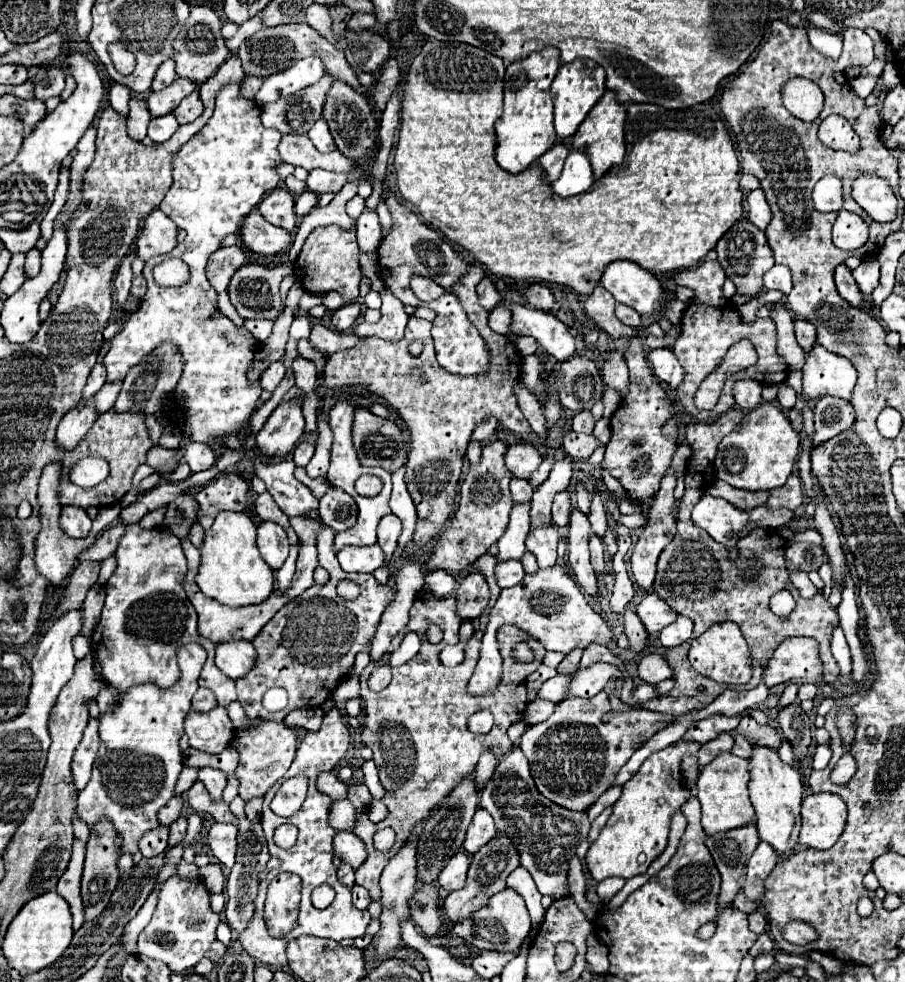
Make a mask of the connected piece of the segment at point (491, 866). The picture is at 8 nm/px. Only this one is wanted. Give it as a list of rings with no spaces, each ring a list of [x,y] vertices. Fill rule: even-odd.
[[[497,835],[493,841],[489,841],[485,847],[481,847],[481,851],[471,855],[471,867],[469,867],[469,873],[467,873],[467,885],[463,889],[459,889],[459,891],[449,893],[445,897],[445,901],[443,901],[443,919],[445,919],[447,929],[455,927],[461,919],[471,919],[473,913],[479,911],[481,907],[485,907],[495,893],[505,889],[507,887],[505,879],[515,867],[519,867],[517,851],[509,843],[509,839],[505,839],[505,835]]]

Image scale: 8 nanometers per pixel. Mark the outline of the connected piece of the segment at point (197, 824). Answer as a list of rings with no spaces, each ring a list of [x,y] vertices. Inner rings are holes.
[[[191,813],[187,817],[187,823],[189,823],[189,829],[187,829],[187,835],[185,835],[183,841],[187,841],[187,847],[189,847],[195,841],[195,837],[201,833],[201,829],[203,829],[203,817],[199,813]]]

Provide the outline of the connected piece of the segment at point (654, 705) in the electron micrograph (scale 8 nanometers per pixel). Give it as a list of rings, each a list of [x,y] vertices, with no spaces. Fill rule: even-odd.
[[[679,645],[675,649],[669,649],[665,653],[665,659],[669,661],[669,665],[675,671],[675,679],[677,685],[673,687],[673,691],[667,693],[667,697],[657,699],[657,701],[649,701],[649,703],[641,703],[641,707],[645,709],[653,709],[653,711],[661,711],[661,713],[669,713],[669,715],[681,715],[693,707],[703,707],[707,703],[711,703],[723,689],[729,689],[729,685],[725,683],[717,683],[701,673],[697,673],[687,659],[687,651],[689,645]],[[703,685],[703,693],[697,691],[697,687]]]

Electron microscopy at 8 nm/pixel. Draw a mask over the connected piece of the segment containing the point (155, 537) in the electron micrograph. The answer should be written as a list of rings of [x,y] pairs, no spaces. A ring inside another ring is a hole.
[[[127,525],[127,533],[119,543],[115,559],[117,569],[105,585],[107,597],[101,621],[91,635],[93,657],[101,665],[103,679],[119,693],[143,683],[153,683],[163,691],[171,689],[179,681],[179,647],[199,643],[207,651],[207,663],[199,675],[199,687],[211,689],[221,707],[235,701],[235,681],[223,675],[213,663],[215,645],[201,639],[197,633],[197,613],[183,589],[187,559],[181,541],[159,527],[145,531],[139,525]]]

